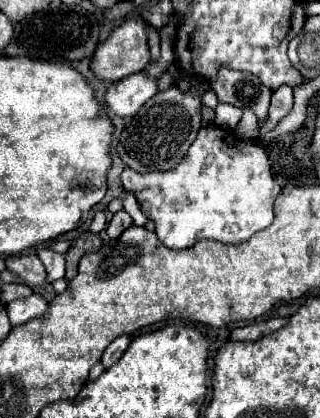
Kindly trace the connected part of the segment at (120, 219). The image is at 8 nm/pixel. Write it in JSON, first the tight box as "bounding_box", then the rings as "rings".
{"bounding_box":[107,212,133,238],"rings":[[[117,212],[113,218],[111,218],[111,222],[109,222],[109,226],[107,226],[107,234],[109,234],[109,238],[117,238],[123,230],[127,230],[129,226],[133,224],[133,220],[131,220],[131,216],[127,214],[127,212]]]}

